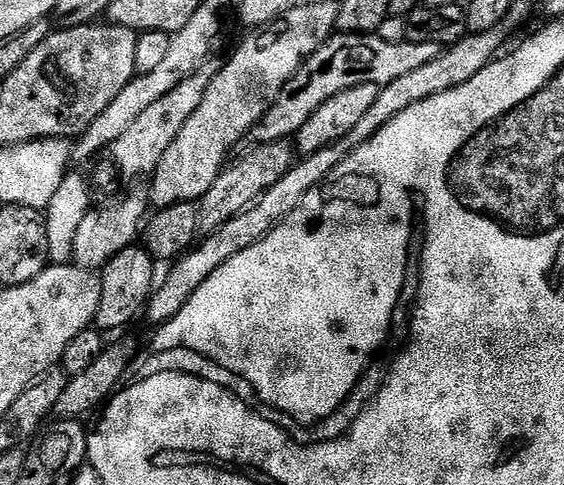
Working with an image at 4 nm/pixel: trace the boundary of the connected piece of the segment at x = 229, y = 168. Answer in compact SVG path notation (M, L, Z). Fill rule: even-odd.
M289 142L258 143L251 151L246 151L238 160L222 168L222 172L216 177L216 181L204 193L204 197L198 200L198 229L202 233L213 233L224 225L224 221L232 221L241 211L246 211L259 199L288 169L296 162L296 151ZM235 162L235 163L234 163ZM234 163L234 164L233 164Z

